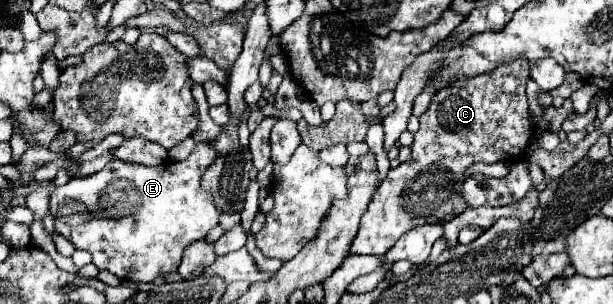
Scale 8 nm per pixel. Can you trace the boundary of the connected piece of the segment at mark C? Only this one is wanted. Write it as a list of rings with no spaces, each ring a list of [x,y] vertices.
[[[513,60],[509,64],[497,66],[493,72],[485,72],[473,78],[461,78],[449,88],[441,88],[427,112],[419,118],[421,126],[415,132],[415,140],[411,144],[411,158],[401,162],[397,168],[391,168],[387,174],[389,182],[381,182],[377,188],[369,210],[361,220],[359,234],[351,244],[353,254],[385,254],[401,234],[409,232],[409,228],[423,226],[423,224],[439,224],[449,222],[451,218],[459,216],[467,202],[463,198],[463,184],[465,184],[465,170],[475,162],[495,164],[501,160],[519,160],[527,154],[529,142],[533,138],[533,118],[527,108],[525,84],[529,80],[529,62],[527,60]]]

